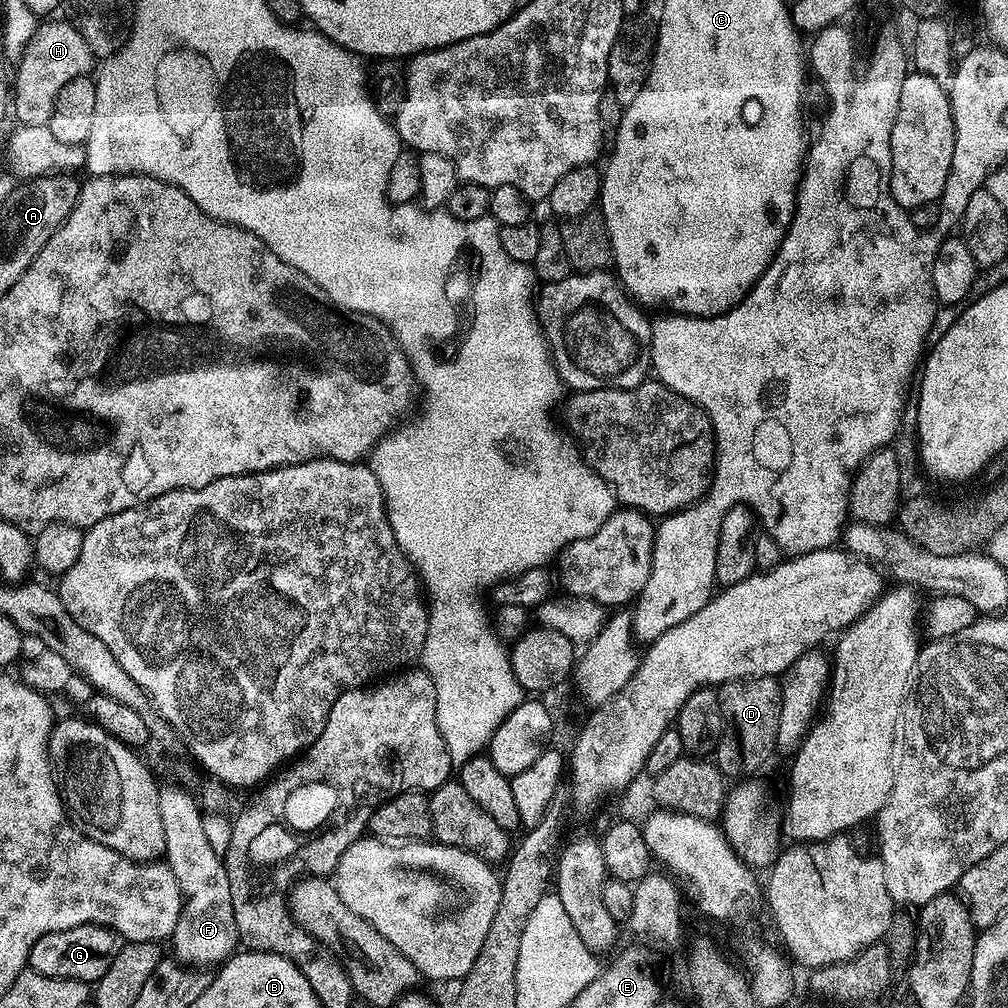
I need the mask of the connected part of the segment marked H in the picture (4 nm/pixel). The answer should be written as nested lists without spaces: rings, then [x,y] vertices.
[[[64,18],[51,20],[44,22],[49,24],[41,23],[37,27],[15,65],[16,72],[14,68],[14,95],[10,100],[10,108],[14,116],[16,112],[17,121],[26,126],[47,125],[58,92],[71,79],[85,75],[94,64],[92,51],[76,27]]]

